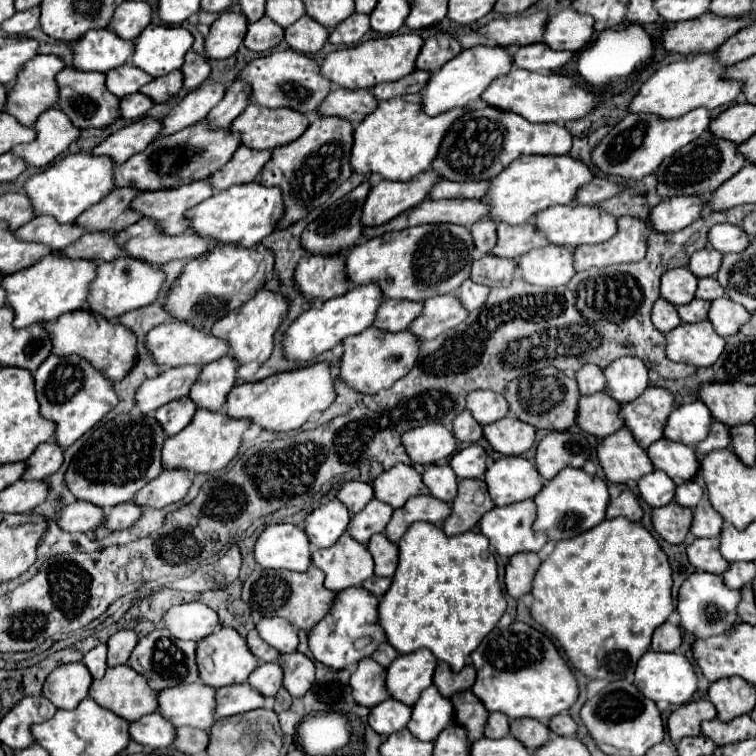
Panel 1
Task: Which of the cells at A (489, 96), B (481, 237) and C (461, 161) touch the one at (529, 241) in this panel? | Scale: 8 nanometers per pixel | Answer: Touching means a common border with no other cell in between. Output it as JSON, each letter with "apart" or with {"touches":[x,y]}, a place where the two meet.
{"A":"apart","B":{"touches":[496,238]},"C":"apart"}

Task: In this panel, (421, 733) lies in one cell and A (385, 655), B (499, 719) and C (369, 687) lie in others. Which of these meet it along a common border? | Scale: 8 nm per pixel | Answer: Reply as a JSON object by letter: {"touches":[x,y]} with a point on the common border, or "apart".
{"A":"apart","B":"apart","C":"apart"}

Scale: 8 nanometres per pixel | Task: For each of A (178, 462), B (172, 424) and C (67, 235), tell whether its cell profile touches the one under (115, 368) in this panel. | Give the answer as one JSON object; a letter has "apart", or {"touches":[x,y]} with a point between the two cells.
{"A":"apart","B":"apart","C":"apart"}

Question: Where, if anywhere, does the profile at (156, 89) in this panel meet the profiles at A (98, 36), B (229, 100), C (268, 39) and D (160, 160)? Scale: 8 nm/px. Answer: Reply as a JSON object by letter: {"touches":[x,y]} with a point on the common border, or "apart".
{"A":"apart","B":"apart","C":"apart","D":"apart"}

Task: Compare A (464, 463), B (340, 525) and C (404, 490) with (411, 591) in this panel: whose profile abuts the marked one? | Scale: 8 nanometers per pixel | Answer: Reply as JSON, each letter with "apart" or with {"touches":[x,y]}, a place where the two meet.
{"A":"apart","B":"apart","C":"apart"}

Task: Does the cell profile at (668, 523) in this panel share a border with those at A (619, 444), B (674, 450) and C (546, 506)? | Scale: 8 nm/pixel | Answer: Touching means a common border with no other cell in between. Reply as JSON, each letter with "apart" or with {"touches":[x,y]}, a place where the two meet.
{"A":"apart","B":"apart","C":"apart"}

